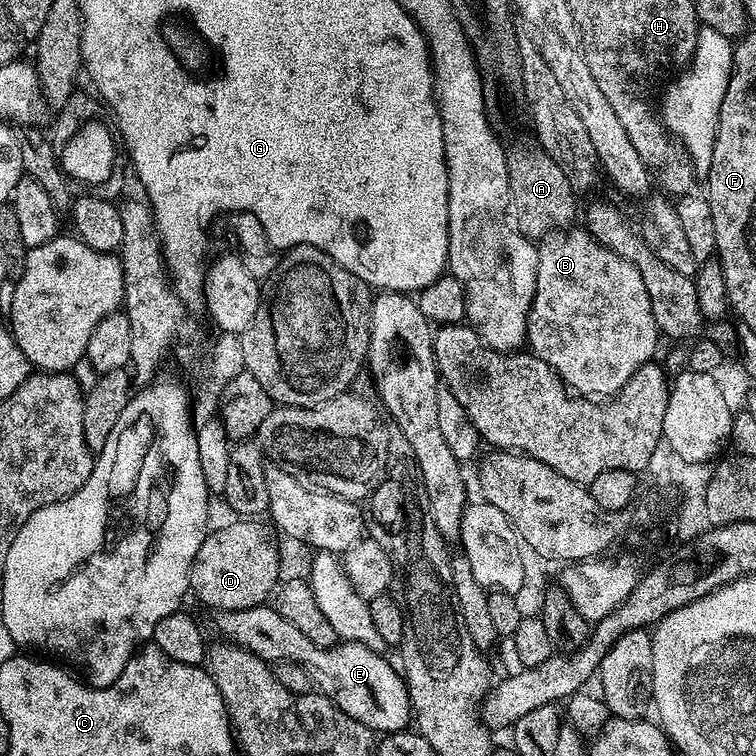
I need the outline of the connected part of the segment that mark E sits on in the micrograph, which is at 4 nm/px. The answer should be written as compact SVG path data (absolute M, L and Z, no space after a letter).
M267 603L246 610L222 612L219 613L218 619L220 619L220 630L227 641L236 644L239 648L247 648L260 660L269 662L289 660L302 666L322 695L331 698L338 706L338 710L350 714L350 718L362 722L362 726L372 729L373 733L402 732L409 727L412 705L408 699L407 683L397 669L396 672L392 669L390 661L383 660L379 656L376 648L368 648L364 644L351 642L337 642L331 648L315 648L310 642L310 638L306 638L306 634L302 634L302 630L298 630L298 626L286 622L286 618L282 618L282 614L278 614L278 610Z

